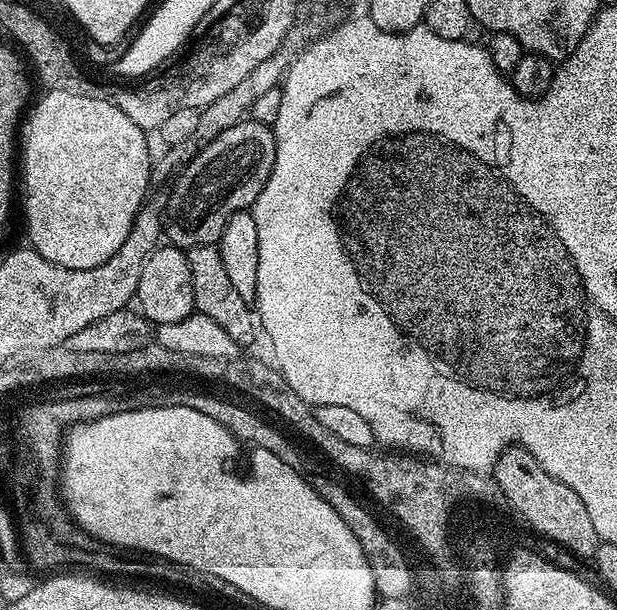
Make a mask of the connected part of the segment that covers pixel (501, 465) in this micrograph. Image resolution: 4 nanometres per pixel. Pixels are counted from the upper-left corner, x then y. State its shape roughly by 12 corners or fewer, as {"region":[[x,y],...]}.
{"region":[[524,449],[492,476],[534,531],[585,561],[601,538],[579,493]]}

